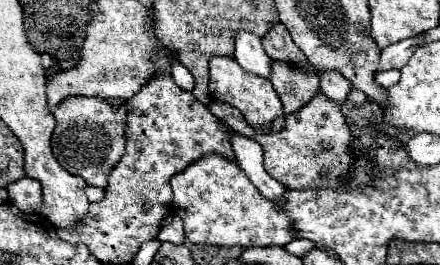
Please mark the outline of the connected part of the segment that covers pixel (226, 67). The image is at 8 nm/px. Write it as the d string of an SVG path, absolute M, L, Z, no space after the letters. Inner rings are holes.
M215 56L209 62L209 94L216 101L227 102L241 110L241 114L245 116L245 120L249 122L251 128L255 128L255 132L265 134L271 126L271 122L279 116L283 116L283 106L279 102L279 96L275 94L271 82L253 76L249 72L245 72L233 58L225 58L225 56ZM233 100L247 100L247 102L233 102Z

